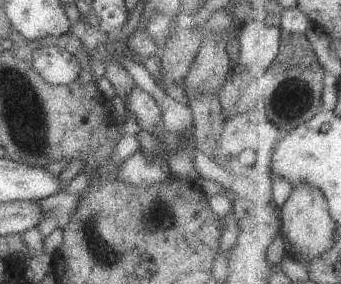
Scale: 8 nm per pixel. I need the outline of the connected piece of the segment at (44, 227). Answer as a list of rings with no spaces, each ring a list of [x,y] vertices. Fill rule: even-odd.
[[[61,190],[35,201],[42,212],[37,226],[43,237],[67,222],[81,195],[66,194],[64,190]]]

